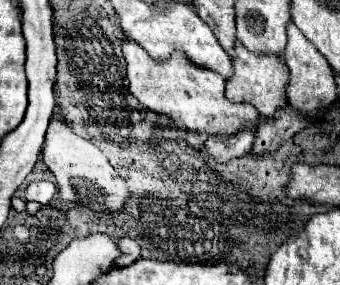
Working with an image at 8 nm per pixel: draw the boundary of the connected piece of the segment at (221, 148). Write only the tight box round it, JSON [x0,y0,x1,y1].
[204,128,254,164]

